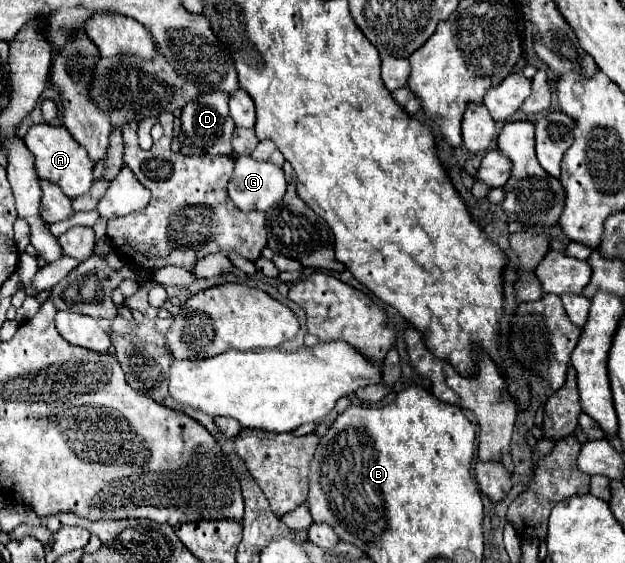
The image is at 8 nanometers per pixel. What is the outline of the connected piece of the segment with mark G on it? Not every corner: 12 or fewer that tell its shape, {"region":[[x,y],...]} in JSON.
{"region":[[235,158],[229,198],[265,212],[285,194],[283,170]]}

